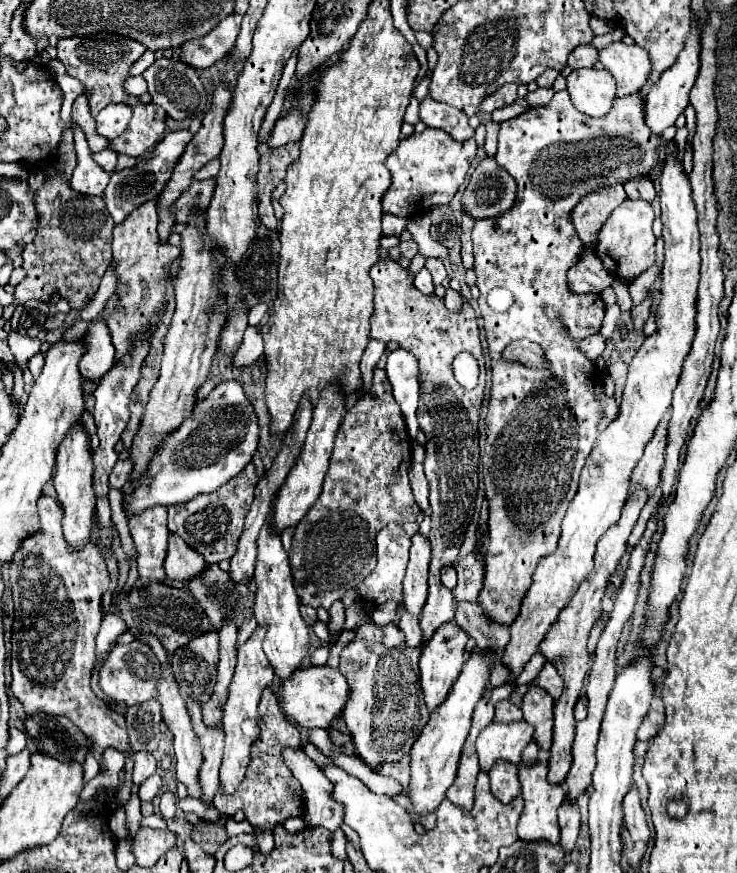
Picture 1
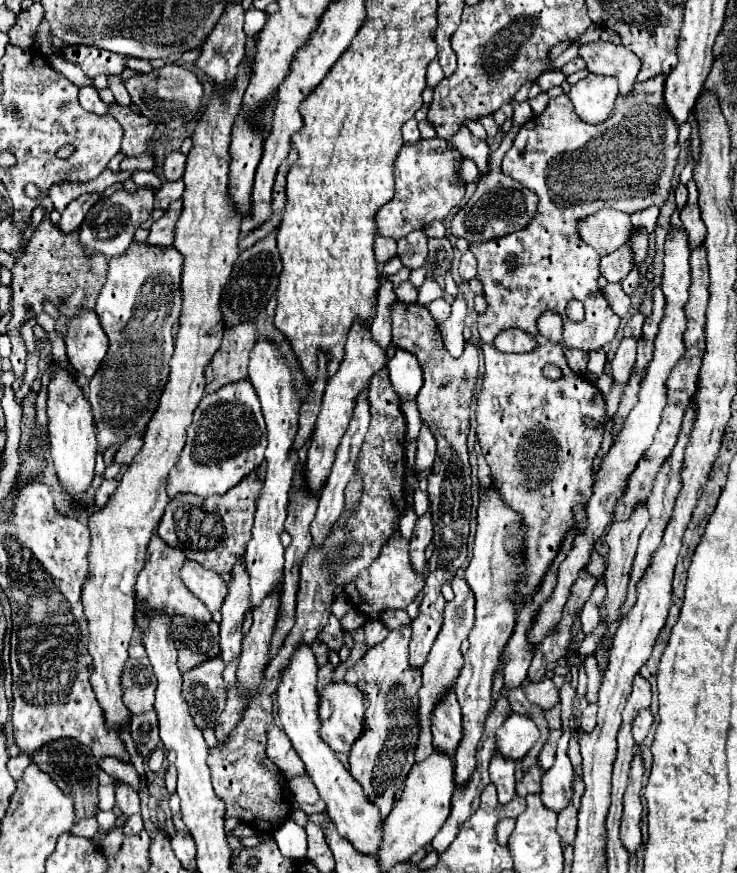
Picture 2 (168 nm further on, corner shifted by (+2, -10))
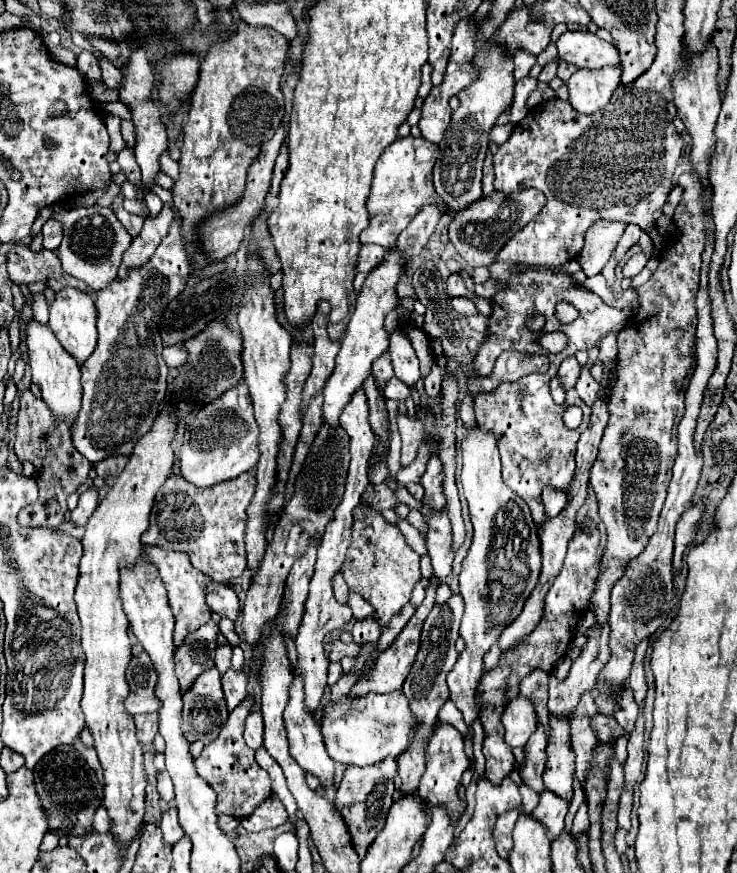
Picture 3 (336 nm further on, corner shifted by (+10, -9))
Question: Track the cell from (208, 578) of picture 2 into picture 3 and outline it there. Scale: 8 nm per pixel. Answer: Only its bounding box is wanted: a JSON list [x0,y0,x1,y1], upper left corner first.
[208,585,240,621]

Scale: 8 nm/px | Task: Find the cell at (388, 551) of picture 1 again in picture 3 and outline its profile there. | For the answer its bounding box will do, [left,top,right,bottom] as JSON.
[342,505,420,631]

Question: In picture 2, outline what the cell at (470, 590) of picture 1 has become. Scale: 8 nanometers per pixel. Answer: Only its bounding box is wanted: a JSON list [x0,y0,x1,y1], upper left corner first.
[416,578,475,760]

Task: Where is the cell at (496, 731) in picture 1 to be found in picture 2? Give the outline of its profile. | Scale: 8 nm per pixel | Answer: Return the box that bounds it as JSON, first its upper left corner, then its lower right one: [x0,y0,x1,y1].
[496,714,540,760]

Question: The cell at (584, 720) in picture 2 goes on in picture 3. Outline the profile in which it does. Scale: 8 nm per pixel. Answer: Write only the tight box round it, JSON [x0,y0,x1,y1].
[592,713,626,741]

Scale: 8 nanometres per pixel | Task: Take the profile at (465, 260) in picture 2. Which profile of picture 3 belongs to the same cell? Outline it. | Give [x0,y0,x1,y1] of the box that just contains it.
[446,273,476,301]

